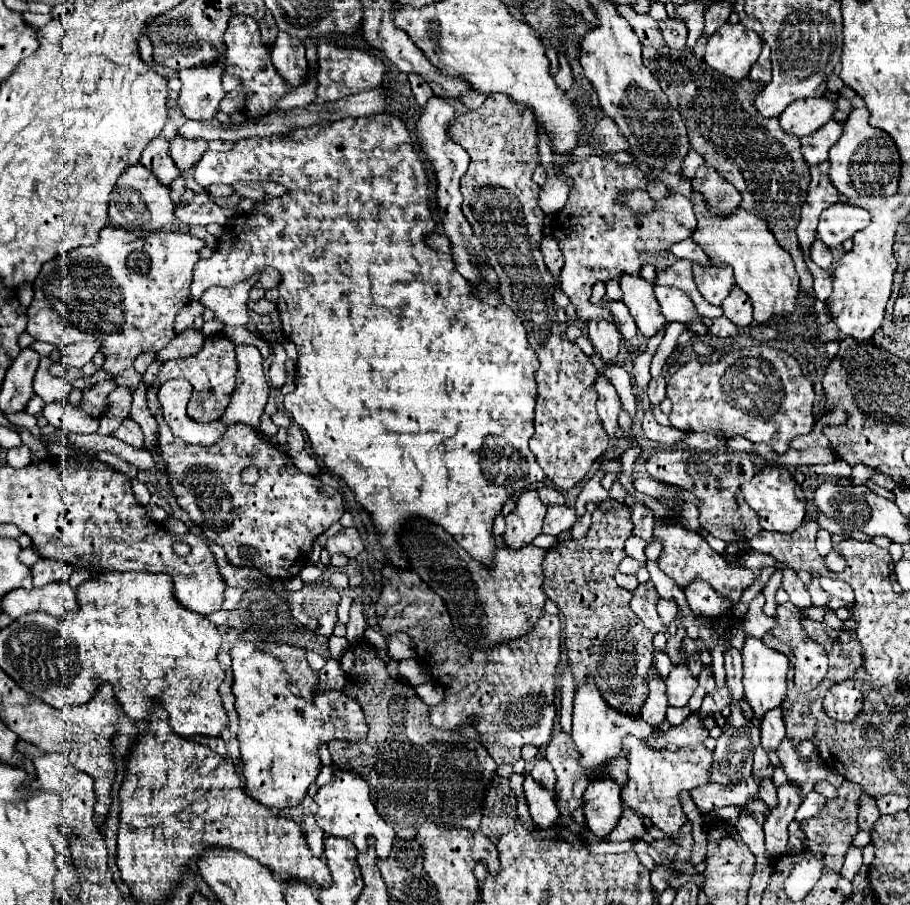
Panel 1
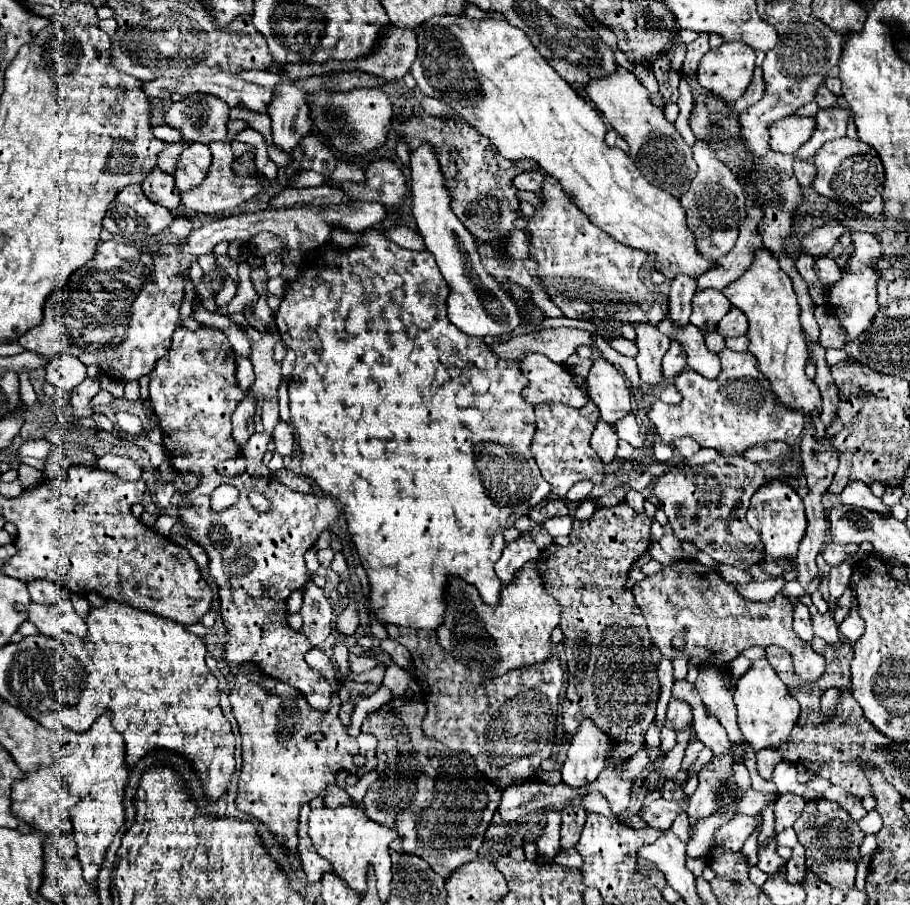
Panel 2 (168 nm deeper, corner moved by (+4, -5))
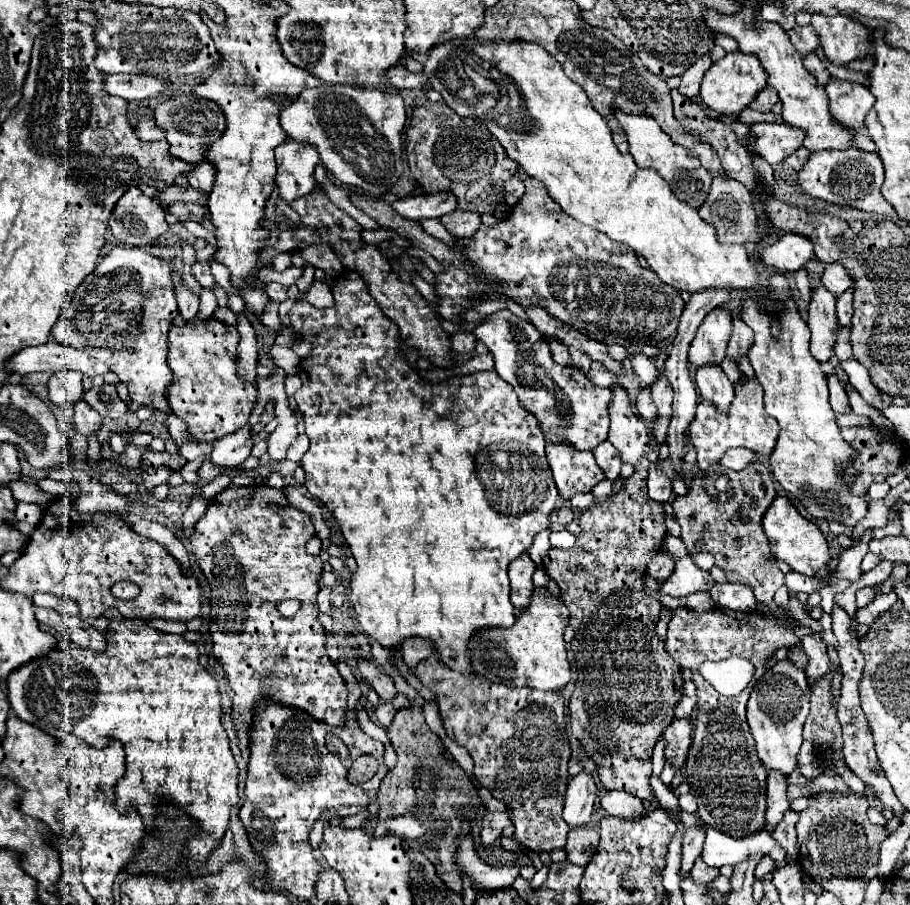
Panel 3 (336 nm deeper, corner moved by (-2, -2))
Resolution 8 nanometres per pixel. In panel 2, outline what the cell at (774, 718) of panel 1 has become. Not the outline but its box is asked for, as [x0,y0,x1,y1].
[757,749,781,781]

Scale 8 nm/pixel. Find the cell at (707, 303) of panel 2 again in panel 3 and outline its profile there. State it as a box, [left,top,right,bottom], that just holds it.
[689,306,731,366]

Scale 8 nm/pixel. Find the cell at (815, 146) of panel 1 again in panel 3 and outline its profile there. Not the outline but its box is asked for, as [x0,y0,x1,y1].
[827,80,875,130]

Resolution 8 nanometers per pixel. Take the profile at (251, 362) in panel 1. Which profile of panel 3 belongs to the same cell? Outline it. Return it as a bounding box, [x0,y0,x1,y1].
[211,426,253,466]

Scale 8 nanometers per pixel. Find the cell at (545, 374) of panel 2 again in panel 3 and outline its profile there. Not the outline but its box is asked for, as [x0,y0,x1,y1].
[473,310,611,450]

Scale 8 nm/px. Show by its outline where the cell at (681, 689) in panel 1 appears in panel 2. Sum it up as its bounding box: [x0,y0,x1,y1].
[665,699,693,731]

